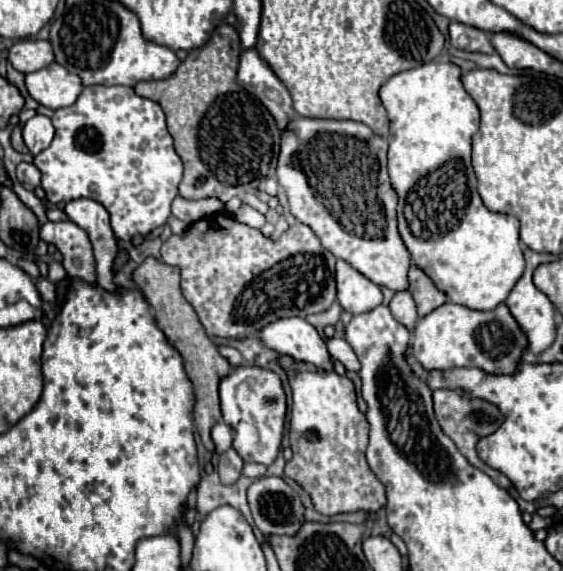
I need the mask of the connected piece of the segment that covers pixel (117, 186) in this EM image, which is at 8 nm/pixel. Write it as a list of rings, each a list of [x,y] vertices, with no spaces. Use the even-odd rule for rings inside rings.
[[[124,85],[84,87],[74,105],[54,111],[52,125],[56,129],[54,141],[48,149],[34,157],[34,165],[42,171],[42,189],[52,205],[80,197],[102,203],[110,213],[114,235],[120,241],[132,241],[136,235],[148,235],[168,221],[170,203],[178,195],[182,179],[182,161],[174,149],[172,135],[168,133],[166,115],[156,101],[140,97],[132,87]]]

